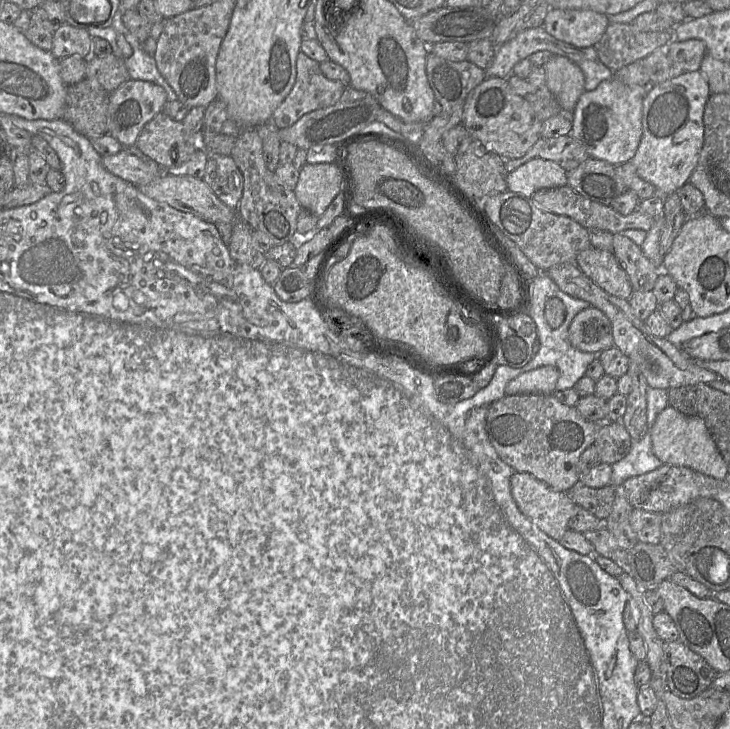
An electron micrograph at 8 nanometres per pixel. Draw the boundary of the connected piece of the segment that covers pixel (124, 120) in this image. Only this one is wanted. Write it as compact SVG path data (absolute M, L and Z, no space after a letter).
M128 80L108 97L108 134L125 147L134 146L143 127L158 113L168 101L166 91L159 85L142 80Z

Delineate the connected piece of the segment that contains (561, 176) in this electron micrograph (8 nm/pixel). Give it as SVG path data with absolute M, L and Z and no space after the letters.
M533 158L506 177L507 189L525 197L540 189L557 188L567 185L567 172L556 162Z

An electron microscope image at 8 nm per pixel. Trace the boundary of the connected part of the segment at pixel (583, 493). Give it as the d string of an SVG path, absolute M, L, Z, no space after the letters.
M579 480L566 494L576 505L586 509L598 519L606 520L612 511L616 487L609 484L601 488L591 488Z

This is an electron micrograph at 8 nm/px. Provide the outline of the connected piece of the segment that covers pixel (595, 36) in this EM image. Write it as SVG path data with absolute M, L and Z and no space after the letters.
M549 9L543 28L575 47L594 47L609 24L607 15L583 9Z

